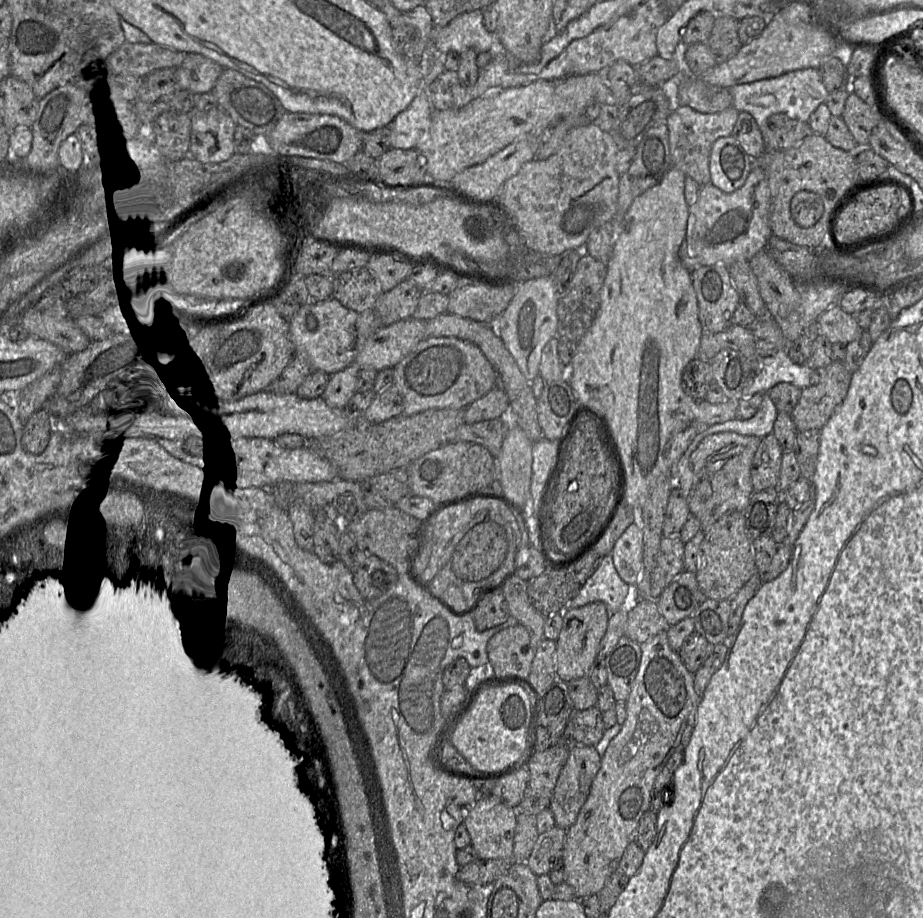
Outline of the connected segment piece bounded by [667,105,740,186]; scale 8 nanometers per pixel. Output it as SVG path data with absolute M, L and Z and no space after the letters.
M674 105L674 110L667 119L672 165L700 186L711 183L709 160L712 146L718 138L731 136L739 113L734 107L704 114L688 106Z

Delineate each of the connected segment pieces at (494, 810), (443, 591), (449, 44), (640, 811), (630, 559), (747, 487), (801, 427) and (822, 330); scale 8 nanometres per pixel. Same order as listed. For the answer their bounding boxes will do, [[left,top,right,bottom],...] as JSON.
[[464,797,518,859],[410,495,529,611],[431,10,506,57],[562,630,701,899],[611,520,643,585],[676,432,762,530],[790,363,852,432],[816,305,862,344]]

